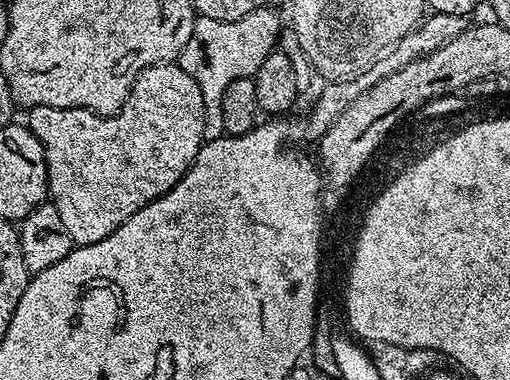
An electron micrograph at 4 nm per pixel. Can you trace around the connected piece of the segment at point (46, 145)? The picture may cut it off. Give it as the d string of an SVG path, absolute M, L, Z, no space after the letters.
M162 62L142 70L136 76L127 102L119 109L118 114L104 116L94 114L92 110L82 110L81 108L49 108L48 106L30 107L26 114L25 125L27 129L33 132L33 136L37 136L37 140L41 140L45 152L50 201L54 202L57 212L61 212L61 220L69 231L69 236L75 246L88 246L105 240L105 236L109 236L117 228L121 228L121 224L125 224L125 220L129 220L129 216L133 216L133 212L145 208L153 200L157 200L165 192L172 190L181 180L181 176L185 176L188 168L195 163L197 152L203 147L205 141L203 137L205 132L205 100L201 100L201 88L197 88L197 80L193 80L193 76L189 76L189 72L185 72L175 62Z

